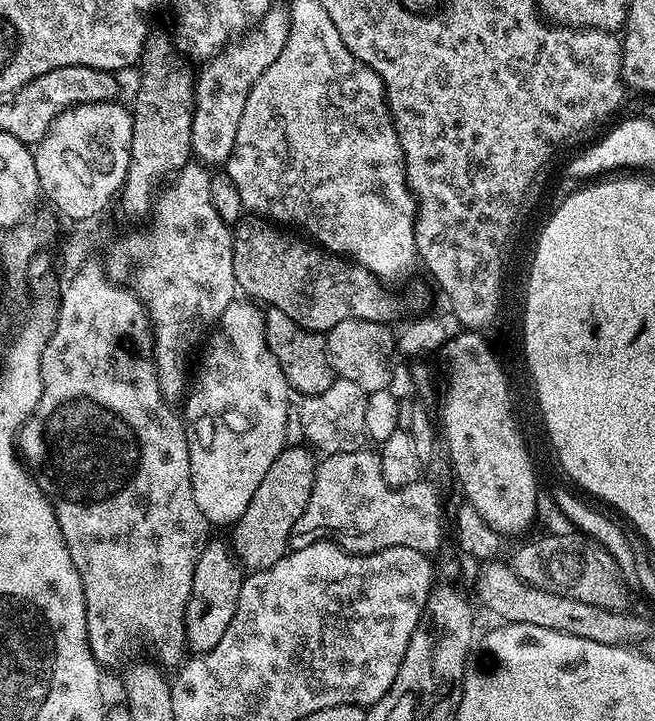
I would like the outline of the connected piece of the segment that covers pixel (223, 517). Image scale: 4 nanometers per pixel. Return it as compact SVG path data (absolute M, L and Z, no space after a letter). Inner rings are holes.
M270 402L272 412L260 414L262 418L262 442L242 442L240 446L246 448L244 454L220 454L224 448L234 450L234 442L228 442L228 446L222 446L224 442L218 442L212 454L198 454L194 452L194 469L191 470L191 489L194 490L194 502L198 505L198 510L206 515L209 525L226 526L235 525L240 520L242 514L249 506L250 498L254 496L254 491L270 470L275 458L287 445L286 436L288 434L288 415L291 415L292 404L278 404Z

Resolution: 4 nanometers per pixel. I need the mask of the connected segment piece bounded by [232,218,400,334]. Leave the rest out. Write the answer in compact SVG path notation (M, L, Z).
M244 218L235 225L232 238L234 278L237 289L245 297L268 308L282 310L282 314L286 314L293 325L297 324L297 329L308 328L304 330L312 334L326 334L331 328L338 326L338 322L347 320L369 320L379 324L392 322L399 314L399 298L394 293L387 292L384 289L387 288L385 281L378 279L373 272L351 259L341 258L299 235L296 237L291 234L296 235L291 231L281 230L275 223L263 218Z

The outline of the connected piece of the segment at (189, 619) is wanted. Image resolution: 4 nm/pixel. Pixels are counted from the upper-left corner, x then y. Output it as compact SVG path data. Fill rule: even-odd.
M216 538L209 539L208 545L202 550L202 558L198 558L198 566L194 566L191 594L184 619L185 643L193 653L209 652L222 640L226 626L230 626L232 611L236 609L245 575L245 569L231 547L225 541L223 544Z

